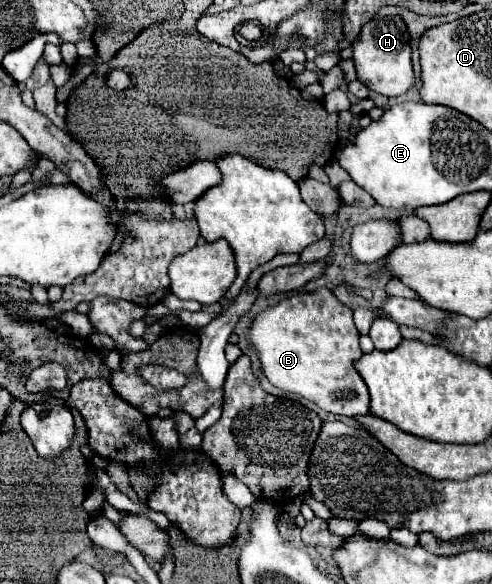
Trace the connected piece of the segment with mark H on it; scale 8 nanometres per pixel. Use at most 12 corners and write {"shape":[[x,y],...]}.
{"shape":[[401,17],[371,19],[351,45],[357,79],[385,97],[413,87]]}

